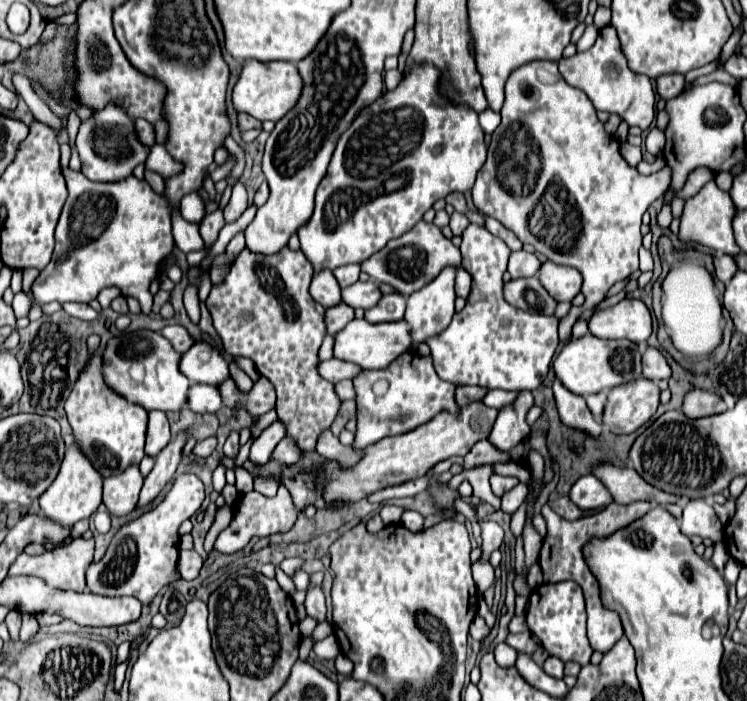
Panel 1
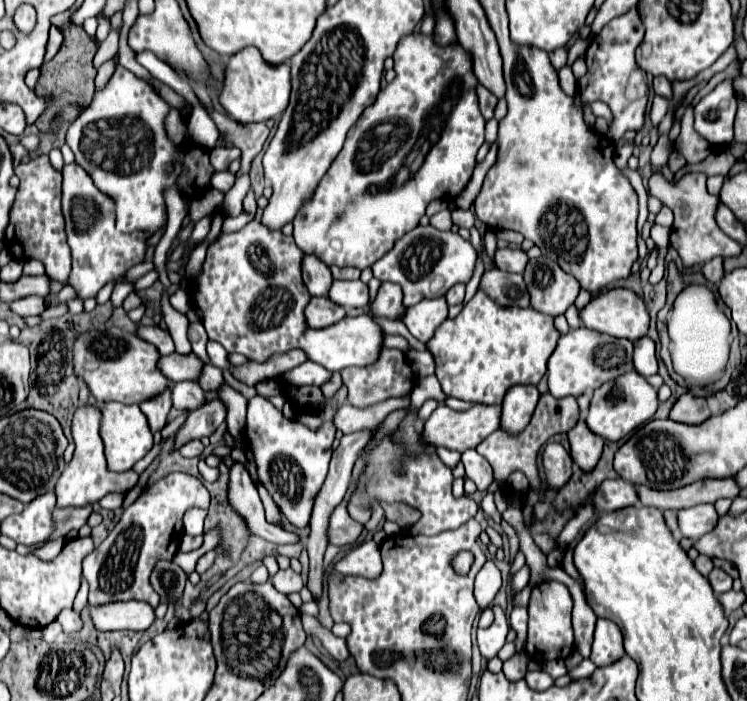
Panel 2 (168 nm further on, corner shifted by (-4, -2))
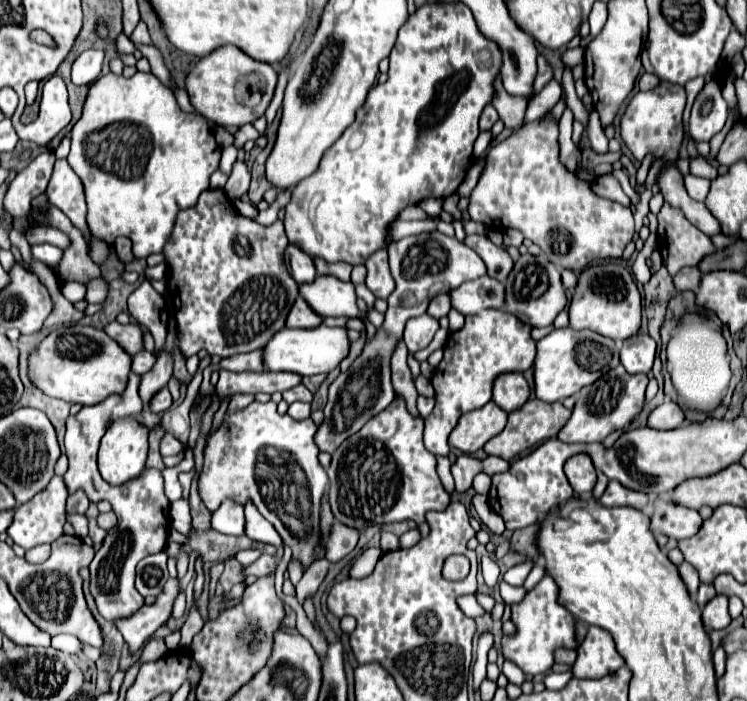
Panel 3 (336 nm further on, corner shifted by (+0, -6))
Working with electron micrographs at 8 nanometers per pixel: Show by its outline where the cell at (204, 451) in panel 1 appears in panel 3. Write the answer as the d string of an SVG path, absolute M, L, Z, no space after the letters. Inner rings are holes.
M171 434L163 436L163 440L161 440L161 454L163 456L175 456L175 454L181 454L183 450L185 450L185 444L181 440L177 440Z

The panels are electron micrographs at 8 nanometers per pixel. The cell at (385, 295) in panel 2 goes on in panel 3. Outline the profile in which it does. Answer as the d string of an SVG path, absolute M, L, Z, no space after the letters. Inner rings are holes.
M381 250L379 254L373 254L369 260L366 260L365 266L367 269L366 286L375 294L375 298L387 300L391 290L395 288L395 282L389 274L387 250Z

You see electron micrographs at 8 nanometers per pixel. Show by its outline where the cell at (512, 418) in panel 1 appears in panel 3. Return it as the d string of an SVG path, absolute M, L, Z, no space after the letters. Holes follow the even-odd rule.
M505 374L495 380L493 402L505 412L519 410L529 400L529 396L531 388L523 374Z

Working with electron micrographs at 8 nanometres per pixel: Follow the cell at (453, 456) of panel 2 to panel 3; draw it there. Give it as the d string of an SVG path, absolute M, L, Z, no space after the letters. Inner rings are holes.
M485 308L473 316L465 316L461 330L451 332L439 366L431 376L435 388L435 410L425 418L425 448L435 456L449 456L451 448L447 436L457 424L459 416L483 408L493 396L493 382L507 372L525 372L533 366L537 342L531 338L531 324L521 322L505 310Z

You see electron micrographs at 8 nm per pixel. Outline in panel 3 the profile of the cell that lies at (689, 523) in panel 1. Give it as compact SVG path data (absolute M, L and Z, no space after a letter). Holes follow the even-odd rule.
M665 498L655 500L655 514L651 518L653 530L659 530L675 540L685 540L695 536L701 526L703 526L703 518L699 516L697 510L675 506Z

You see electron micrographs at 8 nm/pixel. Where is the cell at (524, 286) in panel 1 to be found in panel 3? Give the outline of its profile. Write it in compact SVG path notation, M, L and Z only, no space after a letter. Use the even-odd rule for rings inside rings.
M489 276L471 280L451 290L449 294L451 294L453 308L461 310L465 316L475 314L483 308L503 308L505 306L505 284Z

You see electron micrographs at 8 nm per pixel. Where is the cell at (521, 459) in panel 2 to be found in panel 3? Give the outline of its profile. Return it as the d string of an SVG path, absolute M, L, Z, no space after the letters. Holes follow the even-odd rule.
M533 398L523 408L509 414L509 420L507 420L507 426L503 428L503 432L493 436L489 442L485 442L483 450L487 456L499 456L503 460L513 460L515 456L533 448L535 444L555 438L563 430L563 426L567 424L569 418L571 418L571 412L561 402L547 404L547 402L541 402L539 398Z

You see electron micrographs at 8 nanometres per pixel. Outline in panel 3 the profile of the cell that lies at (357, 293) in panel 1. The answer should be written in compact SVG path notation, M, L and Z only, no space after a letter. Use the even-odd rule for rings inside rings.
M317 276L315 282L299 286L299 294L321 316L359 318L366 327L366 342L374 337L376 328L367 320L368 312L362 312L357 308L357 294L351 282L339 282L337 278Z

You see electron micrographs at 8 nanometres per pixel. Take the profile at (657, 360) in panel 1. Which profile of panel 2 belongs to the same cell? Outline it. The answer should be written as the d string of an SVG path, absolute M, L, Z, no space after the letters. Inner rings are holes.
M643 336L633 342L635 352L633 352L633 366L641 376L653 376L657 374L659 362L655 356L655 342L649 336Z

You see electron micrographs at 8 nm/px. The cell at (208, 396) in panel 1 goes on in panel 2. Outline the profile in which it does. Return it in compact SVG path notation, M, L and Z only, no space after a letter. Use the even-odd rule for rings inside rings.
M177 382L171 400L177 410L197 410L205 402L205 392L197 382Z

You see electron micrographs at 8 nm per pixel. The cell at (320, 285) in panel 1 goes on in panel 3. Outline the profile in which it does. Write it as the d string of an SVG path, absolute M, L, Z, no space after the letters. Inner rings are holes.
M291 244L287 246L285 262L297 284L309 284L317 278L313 258L307 258L307 254L303 254L301 250L295 250L295 246L291 246Z

